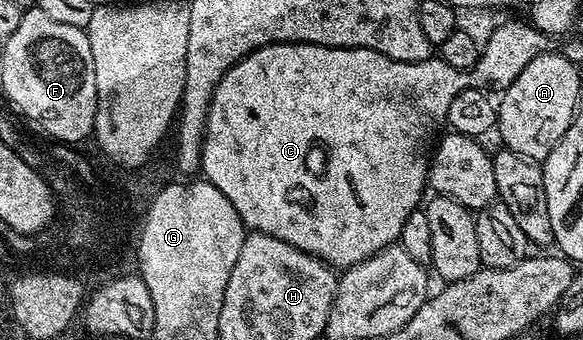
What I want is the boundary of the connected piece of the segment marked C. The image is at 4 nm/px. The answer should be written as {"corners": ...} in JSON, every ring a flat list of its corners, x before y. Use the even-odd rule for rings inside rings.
{"corners":[[265,44,262,48,248,53,240,62,233,64,214,88,214,97,210,103,208,118,206,119,206,137,202,139,201,175,209,180,212,186,216,186,216,190,220,190,220,194,224,194,224,198,228,198,228,202,232,202,232,206,236,206,236,214,240,214,243,225,247,229,280,238,284,242,296,246,298,251,307,252,315,256,316,259,323,260,325,264,329,264,335,270,345,270,354,267,376,254,382,248,393,245,398,240,400,230,404,230,404,222,408,222,408,214,419,211,420,205,424,200,422,191,427,191,428,188,430,157,432,149,436,144,436,137,439,135,438,127,443,127,446,124,446,106,452,102,452,98,456,98,456,94,460,94,460,90,471,87,472,80,470,78,472,78,470,72,456,70,456,66,448,66,448,62,444,62,441,58,431,58,424,62,400,62,399,60,388,58,376,50,368,50,367,48,329,48,319,44]]}

